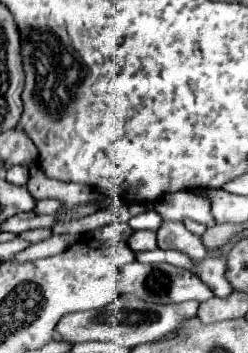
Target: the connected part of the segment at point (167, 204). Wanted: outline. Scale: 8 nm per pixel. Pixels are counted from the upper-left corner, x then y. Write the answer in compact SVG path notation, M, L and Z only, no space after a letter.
M178 192L168 194L162 200L154 204L154 210L168 220L182 220L182 218L194 218L196 222L202 222L206 226L214 226L216 220L212 220L210 212L210 200L204 194L194 192Z

